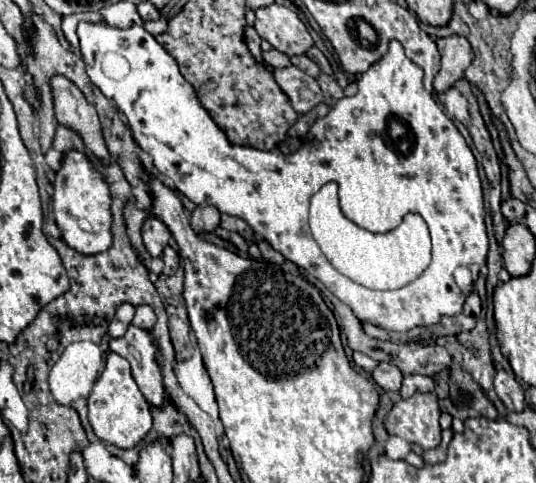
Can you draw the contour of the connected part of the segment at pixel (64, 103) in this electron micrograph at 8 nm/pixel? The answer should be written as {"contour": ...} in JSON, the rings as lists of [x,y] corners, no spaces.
{"contour":[[[52,77],[52,93],[58,123],[74,131],[82,139],[82,143],[92,151],[92,155],[98,157],[104,165],[108,165],[110,153],[104,145],[96,109],[66,77]]]}

